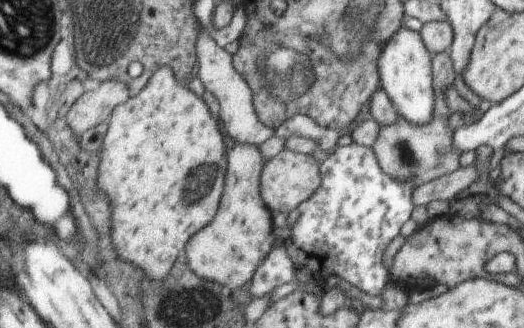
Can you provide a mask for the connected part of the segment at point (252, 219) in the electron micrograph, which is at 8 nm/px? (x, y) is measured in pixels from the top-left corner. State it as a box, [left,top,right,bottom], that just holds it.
[185,143,277,289]

